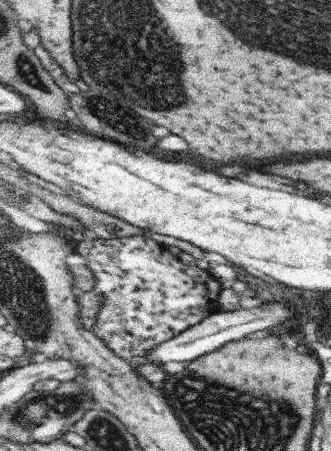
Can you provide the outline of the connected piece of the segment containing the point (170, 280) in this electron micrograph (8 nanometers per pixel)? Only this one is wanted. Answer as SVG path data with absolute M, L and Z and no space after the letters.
M144 235L83 240L78 242L76 250L86 265L94 270L95 290L104 296L104 305L98 313L98 321L92 332L124 361L142 360L158 344L175 338L219 311L218 300L223 290L219 278L197 264L186 265L182 258L170 254L167 246Z

